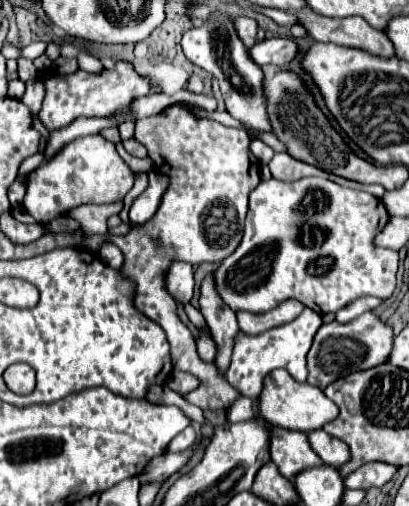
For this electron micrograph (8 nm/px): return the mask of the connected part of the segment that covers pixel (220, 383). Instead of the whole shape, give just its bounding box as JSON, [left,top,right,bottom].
[117,104,261,410]

